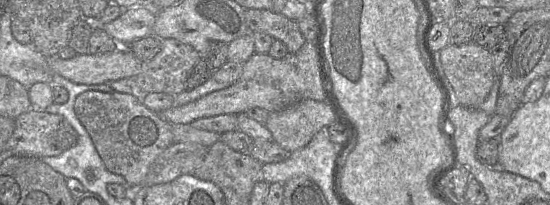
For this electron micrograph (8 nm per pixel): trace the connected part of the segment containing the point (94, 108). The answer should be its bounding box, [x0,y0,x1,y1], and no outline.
[74,91,173,188]

